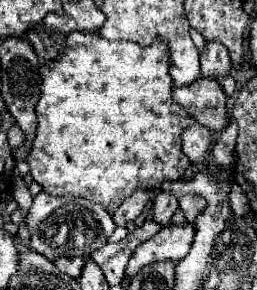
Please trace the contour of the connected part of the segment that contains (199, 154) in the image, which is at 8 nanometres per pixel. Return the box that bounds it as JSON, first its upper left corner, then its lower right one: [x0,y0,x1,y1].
[182,125,212,165]

